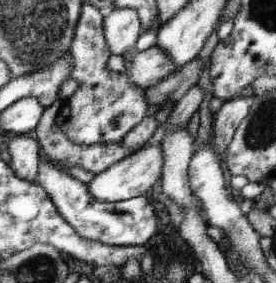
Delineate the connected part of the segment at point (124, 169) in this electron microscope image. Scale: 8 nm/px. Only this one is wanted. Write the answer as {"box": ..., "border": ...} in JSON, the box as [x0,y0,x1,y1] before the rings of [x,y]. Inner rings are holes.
{"box":[87,146,164,201],"border":[[[160,146],[143,147],[113,163],[105,172],[96,174],[87,186],[95,198],[104,201],[122,201],[144,196],[153,193],[159,186],[162,166],[164,166],[163,149]]]}

